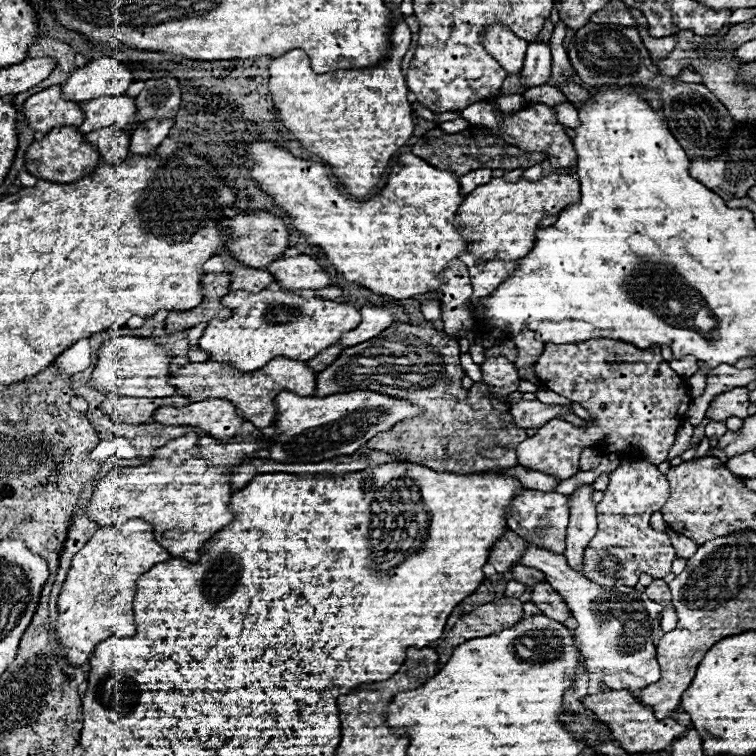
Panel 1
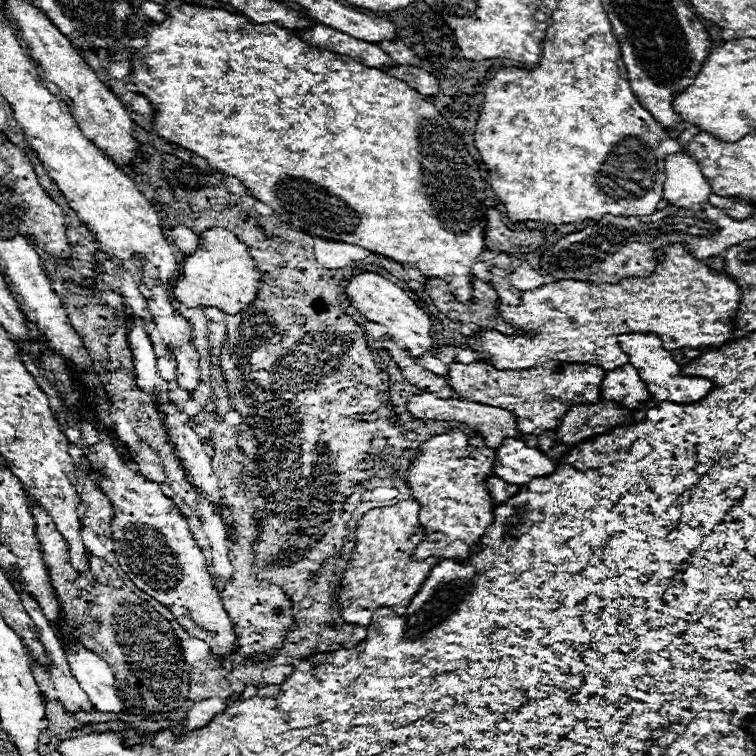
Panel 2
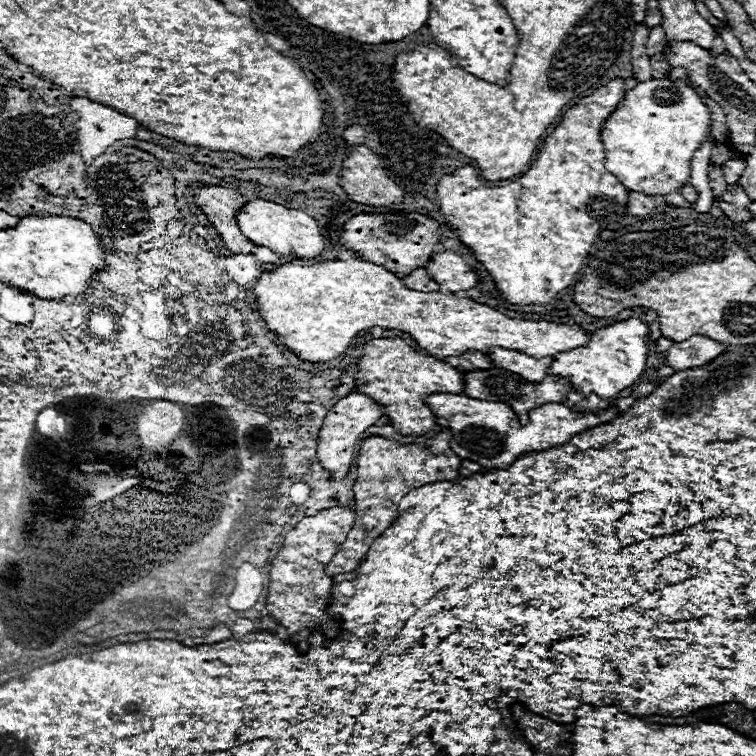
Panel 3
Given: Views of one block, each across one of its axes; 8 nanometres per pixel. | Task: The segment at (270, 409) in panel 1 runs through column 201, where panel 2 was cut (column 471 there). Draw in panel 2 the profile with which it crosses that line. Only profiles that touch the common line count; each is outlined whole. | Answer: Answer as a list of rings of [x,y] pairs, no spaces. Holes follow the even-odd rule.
[[[556,360],[545,362],[544,368],[538,366],[530,370],[496,370],[492,368],[492,364],[484,364],[484,362],[472,362],[472,364],[454,362],[448,366],[446,380],[458,392],[460,398],[510,410],[516,414],[518,430],[522,434],[540,436],[542,432],[558,430],[562,418],[572,406],[598,404],[598,400],[602,400],[600,386],[604,376],[606,370],[602,368]]]

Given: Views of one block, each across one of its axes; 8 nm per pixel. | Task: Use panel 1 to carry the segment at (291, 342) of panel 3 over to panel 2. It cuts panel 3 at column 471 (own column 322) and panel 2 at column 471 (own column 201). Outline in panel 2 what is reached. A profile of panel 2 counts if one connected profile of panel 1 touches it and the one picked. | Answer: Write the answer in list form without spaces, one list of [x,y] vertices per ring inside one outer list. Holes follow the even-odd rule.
[[[674,244],[674,246],[666,246],[664,250],[658,250],[656,252],[658,256],[662,256],[660,264],[654,268],[654,272],[646,278],[624,278],[620,280],[618,284],[594,284],[594,282],[580,282],[580,280],[560,280],[560,282],[552,282],[552,284],[544,284],[540,288],[534,288],[534,290],[528,290],[528,292],[522,292],[522,302],[518,306],[504,306],[500,304],[500,314],[502,318],[512,324],[516,328],[516,334],[512,336],[504,336],[496,330],[484,330],[482,336],[478,338],[470,338],[468,346],[472,350],[482,350],[482,352],[488,352],[490,354],[490,364],[494,368],[500,368],[500,370],[528,370],[528,368],[536,368],[548,360],[558,360],[558,362],[568,362],[568,364],[590,364],[590,366],[600,366],[604,370],[614,370],[614,368],[620,368],[626,364],[626,352],[622,352],[620,344],[618,344],[618,336],[620,334],[630,334],[630,332],[654,332],[660,336],[662,340],[662,346],[666,350],[676,350],[676,348],[706,348],[706,346],[712,346],[712,348],[718,348],[718,346],[724,346],[732,334],[734,334],[734,316],[736,316],[736,310],[738,310],[738,304],[742,300],[742,292],[740,288],[736,286],[736,282],[722,270],[722,272],[716,272],[714,268],[706,266],[704,262],[700,262],[698,258],[694,258],[684,244]]]

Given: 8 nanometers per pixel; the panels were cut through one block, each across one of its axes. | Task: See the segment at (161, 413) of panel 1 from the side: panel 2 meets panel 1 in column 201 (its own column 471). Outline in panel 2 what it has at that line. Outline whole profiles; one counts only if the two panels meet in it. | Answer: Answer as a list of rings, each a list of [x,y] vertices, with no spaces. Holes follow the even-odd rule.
[[[418,394],[418,396],[410,396],[410,400],[406,402],[406,408],[410,410],[410,414],[414,418],[422,418],[422,420],[450,420],[450,422],[462,422],[466,424],[468,428],[472,428],[474,432],[482,434],[486,446],[490,448],[498,448],[502,444],[502,440],[506,438],[522,438],[518,426],[516,426],[516,416],[508,410],[502,410],[502,408],[494,408],[494,406],[486,406],[486,404],[478,404],[478,402],[468,402],[468,400],[454,400],[454,398],[448,398],[448,400],[442,400],[442,398],[436,398],[434,394]]]

